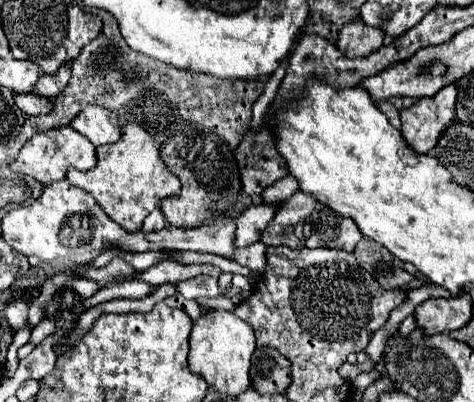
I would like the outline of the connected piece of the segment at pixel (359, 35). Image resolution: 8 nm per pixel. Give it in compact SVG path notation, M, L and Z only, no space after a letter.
M352 21L338 31L336 47L346 57L366 57L382 47L382 39L382 29L368 27L362 21Z

